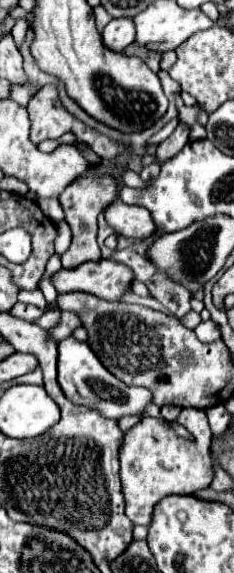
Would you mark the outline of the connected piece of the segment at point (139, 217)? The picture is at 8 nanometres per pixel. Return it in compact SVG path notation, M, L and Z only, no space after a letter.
M121 200L111 204L105 212L107 222L127 238L149 238L155 234L155 224L151 212L141 206L129 206Z

